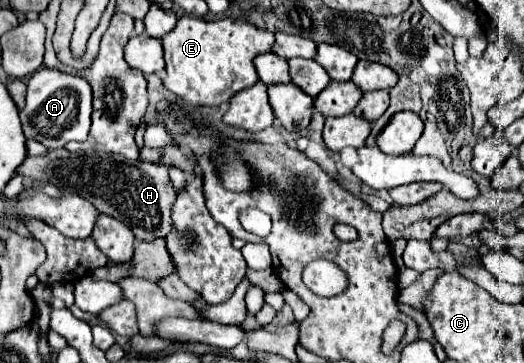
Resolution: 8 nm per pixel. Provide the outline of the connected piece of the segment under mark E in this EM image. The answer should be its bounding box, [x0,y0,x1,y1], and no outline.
[161,16,275,106]

